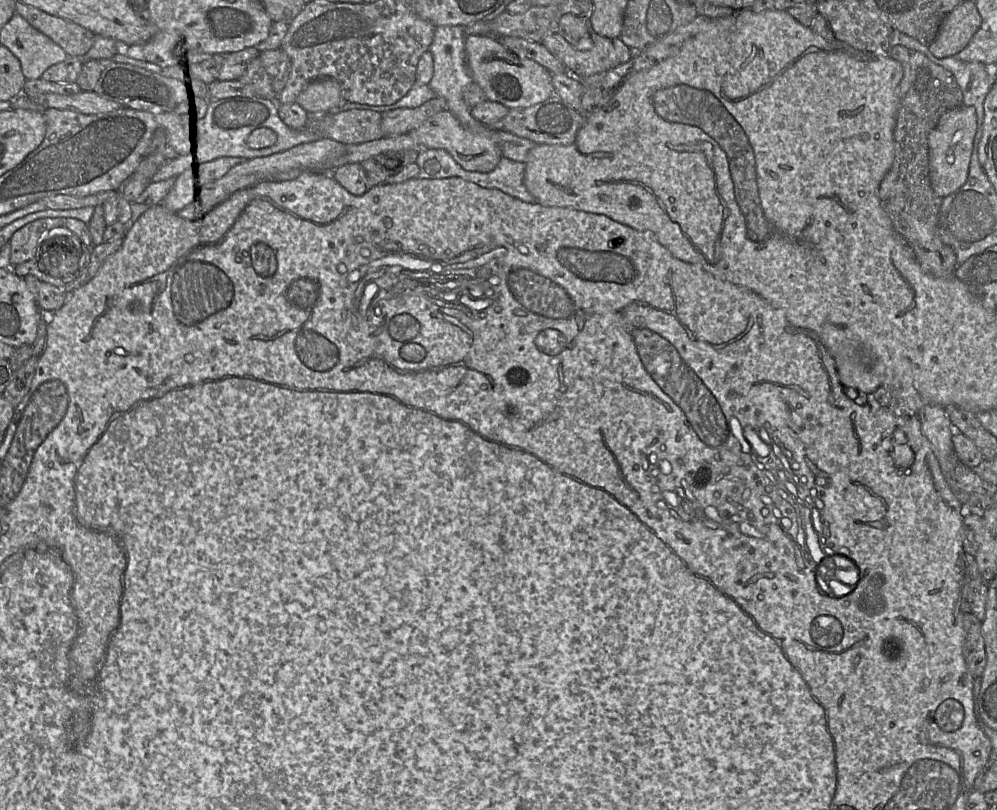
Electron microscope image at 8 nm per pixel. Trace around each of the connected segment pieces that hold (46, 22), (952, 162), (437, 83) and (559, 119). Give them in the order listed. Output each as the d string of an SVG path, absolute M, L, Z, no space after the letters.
M19 1L16 2L16 13L58 44L68 56L82 56L93 45L94 34L76 23Z
M962 105L941 116L928 137L930 181L934 193L944 198L962 187L968 178L969 164L977 132L975 108Z
M435 27L433 40L428 50L433 58L433 76L428 86L437 97L445 100L446 110L450 111L464 126L475 129L479 128L479 125L483 125L483 123L473 118L470 108L463 100L464 89L472 82L472 77L467 66L465 38L463 27Z
M553 95L546 101L524 109L511 109L502 119L486 125L490 129L510 132L526 138L533 143L548 145L570 145L585 122L585 115L564 104L560 98Z

